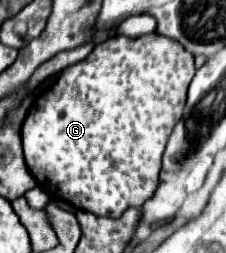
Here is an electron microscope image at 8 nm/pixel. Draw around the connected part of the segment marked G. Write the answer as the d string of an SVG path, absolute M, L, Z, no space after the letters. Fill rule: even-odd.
M159 33L141 35L137 39L115 35L97 43L87 59L65 67L61 77L39 93L21 125L25 163L37 185L75 209L105 217L119 217L127 207L143 205L157 185L161 155L171 125L175 125L183 113L187 85L193 75L195 65L191 53Z

